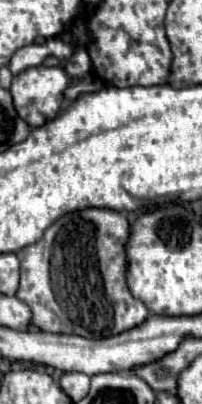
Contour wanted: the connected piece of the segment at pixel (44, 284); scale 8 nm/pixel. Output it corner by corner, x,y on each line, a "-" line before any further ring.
82,209
60,217
40,241
22,249
20,287
16,297
32,309
32,325
50,333
74,333
82,337
110,337
146,321
148,309
136,301
126,285
126,241
130,223
112,209

